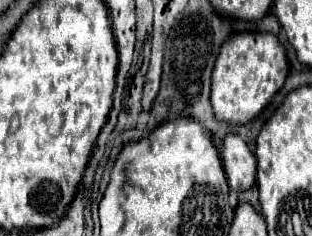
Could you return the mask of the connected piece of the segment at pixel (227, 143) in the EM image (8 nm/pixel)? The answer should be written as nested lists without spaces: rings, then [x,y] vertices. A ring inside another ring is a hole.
[[[230,133],[222,141],[222,161],[228,185],[234,191],[246,191],[256,181],[256,157],[240,135]]]

